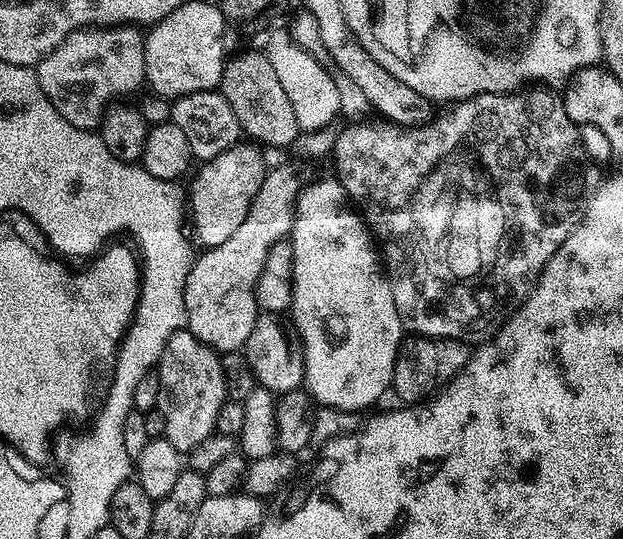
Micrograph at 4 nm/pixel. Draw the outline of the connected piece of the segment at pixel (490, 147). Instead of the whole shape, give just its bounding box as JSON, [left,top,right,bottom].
[332,88,592,344]

